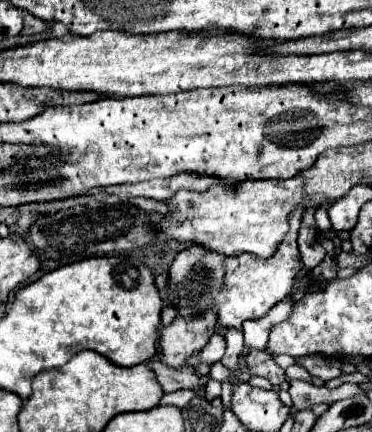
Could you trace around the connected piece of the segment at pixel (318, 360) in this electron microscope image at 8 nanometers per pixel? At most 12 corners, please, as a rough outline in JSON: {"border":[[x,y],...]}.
{"border":[[320,354],[296,358],[312,376],[332,380],[342,374],[338,358]]}

